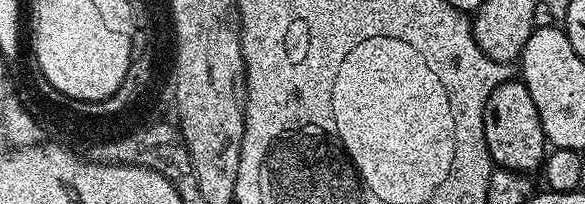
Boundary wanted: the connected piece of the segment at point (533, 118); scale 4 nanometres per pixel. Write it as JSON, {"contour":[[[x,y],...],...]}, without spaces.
{"contour":[[[511,81],[492,89],[492,97],[488,97],[484,109],[484,137],[488,141],[490,158],[499,168],[523,173],[534,173],[541,168],[548,154],[548,144],[544,129],[540,125],[540,113],[536,113],[536,105],[532,102],[532,93],[528,93],[525,83]]]}

